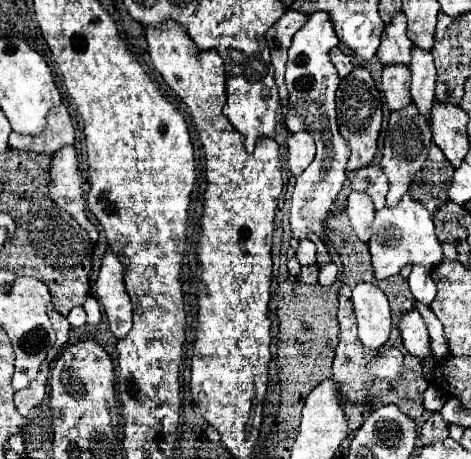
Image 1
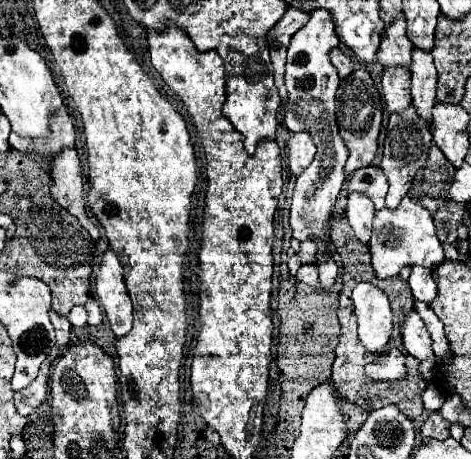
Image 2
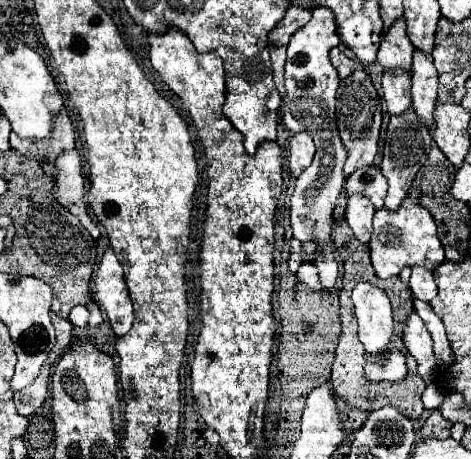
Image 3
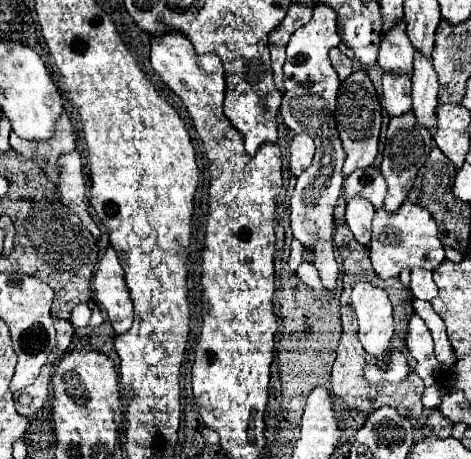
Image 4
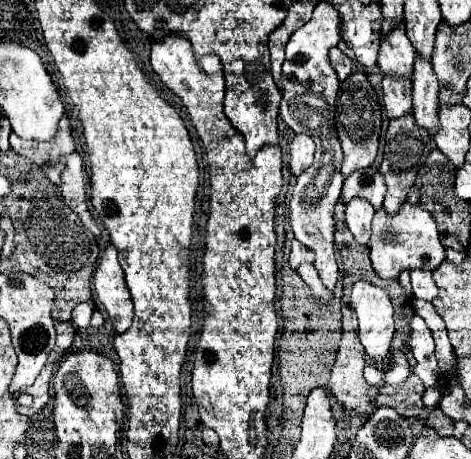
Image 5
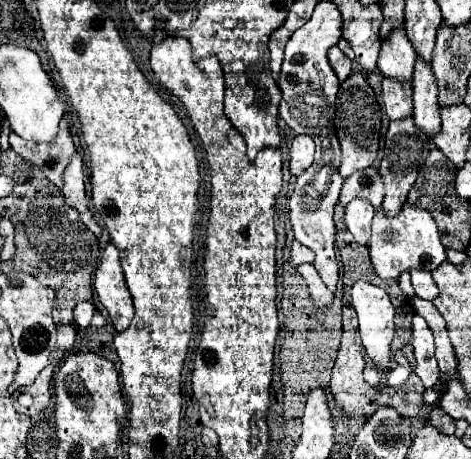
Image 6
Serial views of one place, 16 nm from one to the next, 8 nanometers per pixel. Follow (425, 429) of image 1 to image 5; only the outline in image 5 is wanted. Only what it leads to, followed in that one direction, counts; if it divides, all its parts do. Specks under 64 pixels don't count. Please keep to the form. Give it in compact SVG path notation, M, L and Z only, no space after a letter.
M434 408L428 416L428 424L432 428L436 428L442 436L452 436L454 432L454 422L448 420L448 416L444 416L444 412L440 412L440 408Z

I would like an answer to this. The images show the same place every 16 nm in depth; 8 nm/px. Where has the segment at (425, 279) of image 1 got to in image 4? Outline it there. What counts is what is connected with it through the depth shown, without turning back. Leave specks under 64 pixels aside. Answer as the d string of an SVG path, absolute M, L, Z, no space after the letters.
M422 268L412 270L410 286L412 286L412 294L416 298L436 298L436 294L438 294L438 288L432 280L432 272L422 270Z

